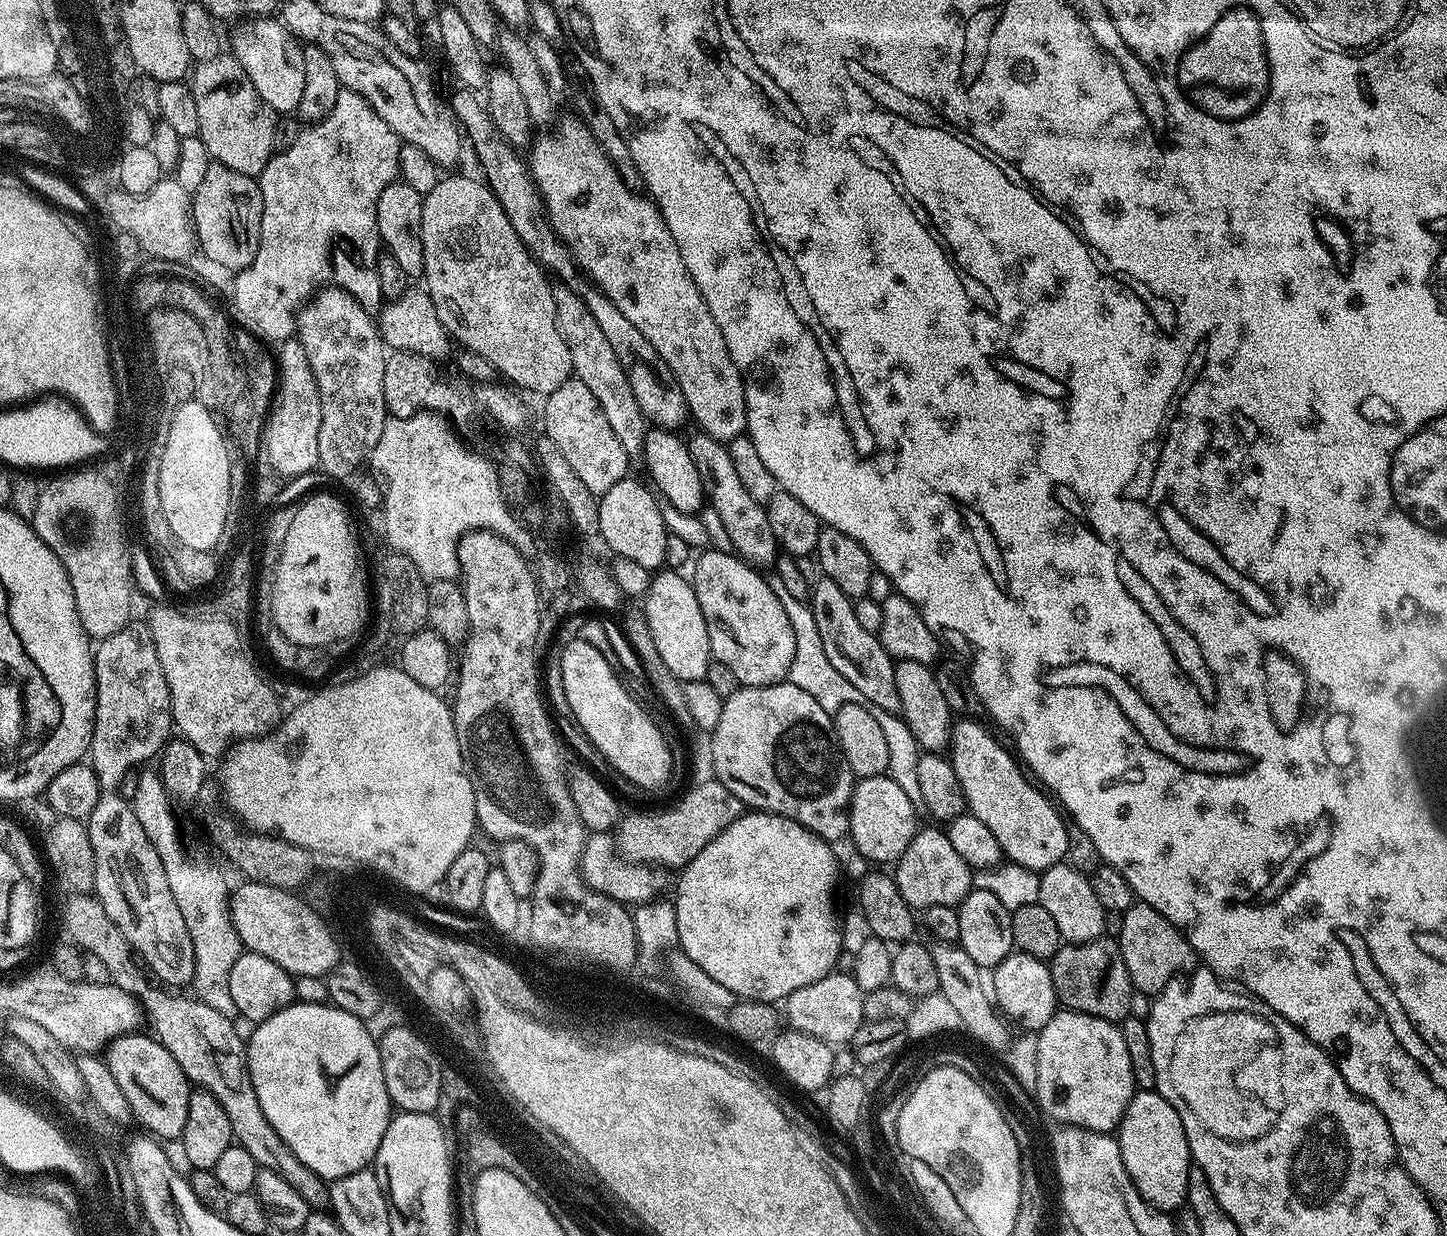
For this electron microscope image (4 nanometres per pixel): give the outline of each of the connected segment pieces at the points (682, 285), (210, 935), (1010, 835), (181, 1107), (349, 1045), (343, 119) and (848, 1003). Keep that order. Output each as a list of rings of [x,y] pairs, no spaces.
[[[571,119],[562,121],[549,136],[537,135],[531,141],[529,156],[526,156],[532,181],[544,200],[549,224],[571,249],[579,271],[604,292],[618,310],[622,310],[629,322],[638,326],[640,333],[650,341],[650,346],[654,346],[666,366],[670,366],[682,386],[691,419],[700,423],[699,431],[725,442],[745,435],[748,419],[743,375],[726,350],[726,338],[722,338],[722,330],[718,330],[718,322],[714,322],[710,306],[706,306],[698,286],[694,286],[694,278],[690,278],[686,270],[686,262],[682,262],[682,254],[678,254],[674,234],[670,234],[655,203],[647,195],[639,196],[632,192],[629,181],[621,176],[620,169],[592,137],[592,131],[583,120]]]
[[[141,771],[138,790],[134,790],[130,801],[138,823],[142,826],[142,830],[146,830],[146,838],[154,842],[154,850],[158,850],[158,858],[162,858],[162,870],[166,870],[166,879],[170,891],[174,893],[174,902],[178,902],[178,910],[186,922],[190,943],[194,946],[191,991],[196,991],[193,992],[195,999],[218,1010],[218,1014],[235,1017],[237,1011],[234,997],[230,994],[230,970],[234,962],[238,962],[242,945],[238,938],[238,930],[232,921],[230,887],[228,888],[223,874],[218,869],[211,868],[208,864],[199,864],[198,861],[188,857],[180,842],[177,815],[172,814],[172,806],[168,799],[170,793],[159,771]]]
[[[972,718],[957,719],[952,726],[950,745],[950,759],[954,774],[958,774],[958,782],[962,782],[967,811],[994,834],[1003,855],[1011,863],[1037,874],[1045,872],[1067,857],[1065,817],[1025,775],[1017,757],[1011,751],[1008,753],[982,725],[976,723],[980,722]]]
[[[140,1035],[120,1036],[108,1045],[106,1061],[110,1073],[114,1074],[119,1089],[125,1094],[126,1100],[130,1104],[135,1123],[137,1125],[140,1123],[144,1127],[141,1129],[147,1130],[153,1137],[159,1138],[161,1141],[179,1141],[186,1130],[186,1110],[188,1109],[188,1093],[190,1091],[189,1078],[182,1070],[182,1066],[178,1066],[174,1054],[170,1054],[170,1050],[166,1050],[166,1046],[162,1046],[160,1041],[151,1035],[148,1035],[149,1037]]]
[[[293,1002],[287,1008],[278,1010],[278,1014],[255,1025],[251,1030],[253,1031],[252,1037],[249,1035],[246,1040],[248,1073],[250,1082],[254,1086],[254,1094],[258,1094],[258,1106],[262,1106],[262,1114],[266,1114],[270,1126],[274,1126],[274,1130],[278,1130],[278,1138],[282,1138],[282,1142],[286,1142],[286,1146],[290,1146],[290,1150],[294,1150],[298,1162],[302,1162],[302,1166],[310,1166],[310,1170],[314,1170],[314,1174],[318,1174],[323,1180],[329,1182],[369,1167],[376,1159],[378,1146],[382,1146],[382,1138],[394,1115],[394,1105],[386,1090],[386,1078],[382,1078],[380,1046],[377,1037],[370,1031],[369,1025],[354,1014],[346,1014],[346,1010],[335,1007],[331,1003],[301,1004]]]
[[[345,87],[340,89],[338,102],[334,102],[334,110],[330,110],[330,114],[324,120],[315,121],[311,126],[305,128],[308,129],[285,152],[277,151],[268,159],[268,165],[264,167],[264,172],[258,178],[260,193],[262,194],[262,226],[258,238],[258,254],[254,254],[254,262],[249,268],[243,268],[241,272],[235,273],[233,280],[236,281],[232,284],[232,308],[236,311],[236,314],[234,313],[235,323],[241,329],[251,332],[253,336],[264,342],[269,342],[268,340],[283,342],[293,339],[296,331],[296,317],[302,303],[307,301],[317,288],[323,286],[333,284],[335,287],[345,288],[370,313],[375,313],[382,304],[380,287],[378,286],[378,266],[376,265],[376,259],[380,257],[382,245],[378,234],[376,211],[382,190],[386,190],[386,186],[397,183],[400,175],[400,146],[402,141],[399,136],[394,134],[394,130],[390,130],[390,126],[386,126],[386,122],[382,122],[382,118],[378,118],[376,111],[358,93]]]
[[[833,970],[818,982],[810,982],[810,986],[802,986],[802,990],[790,993],[783,1001],[782,1012],[789,1029],[810,1034],[833,1046],[844,1046],[851,1042],[860,1025],[865,1023],[863,1001],[864,993],[858,990],[858,982],[854,982],[852,975]]]

